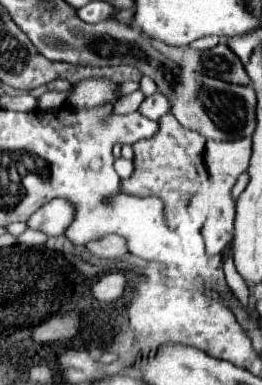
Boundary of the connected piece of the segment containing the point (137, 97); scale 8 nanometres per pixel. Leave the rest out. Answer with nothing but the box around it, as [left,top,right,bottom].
[114,90,146,114]

